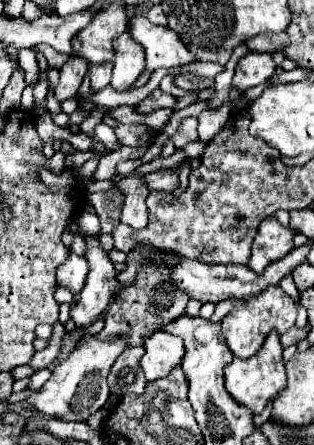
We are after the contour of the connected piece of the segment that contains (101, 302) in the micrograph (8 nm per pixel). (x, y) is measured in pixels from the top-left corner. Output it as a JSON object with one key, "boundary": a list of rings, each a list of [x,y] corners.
{"boundary":[[[83,233],[83,239],[87,243],[85,259],[89,261],[89,273],[85,287],[81,289],[81,299],[71,309],[71,319],[79,327],[87,327],[97,321],[99,315],[107,311],[115,291],[121,287],[121,283],[117,283],[115,279],[113,263],[99,243],[99,235]]]}

